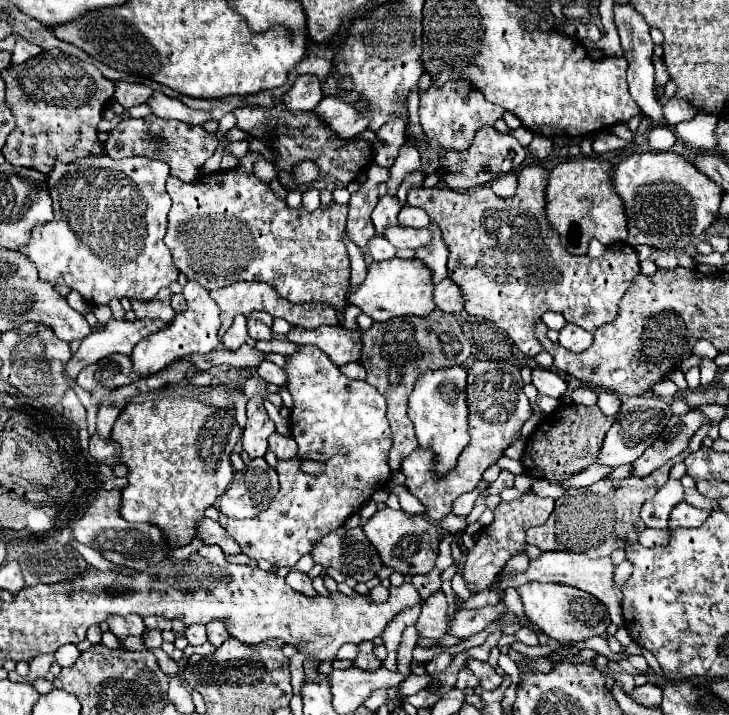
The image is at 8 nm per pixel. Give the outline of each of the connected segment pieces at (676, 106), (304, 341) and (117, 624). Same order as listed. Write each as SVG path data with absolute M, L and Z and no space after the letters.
M664 89L658 92L656 96L662 106L664 119L670 125L677 125L683 121L690 120L697 113L694 107L675 96L671 97L665 103L661 103L661 100L664 98Z
M295 327L287 339L297 345L315 345L329 355L329 359L343 367L347 363L357 363L361 359L361 333L349 331L345 327L319 327L313 331L305 331Z
M127 615L125 619L113 617L113 619L109 619L107 623L109 623L109 631L111 631L119 641L121 641L121 639L127 639L127 637L131 637L131 635L139 637L139 635L143 633L143 629L145 629L145 623L143 623L143 619L141 619L139 615Z

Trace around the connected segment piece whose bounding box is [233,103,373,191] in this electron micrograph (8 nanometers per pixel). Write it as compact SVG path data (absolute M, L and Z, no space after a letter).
M277 103L273 107L241 107L233 111L237 117L237 127L247 131L249 135L265 141L269 147L273 147L279 153L277 165L297 165L305 159L317 163L319 167L319 179L313 181L309 187L315 189L329 189L335 191L339 187L347 187L349 181L355 181L359 173L363 173L373 163L373 147L369 141L353 141L345 143L337 139L329 127L325 127L317 117L313 115L301 115L299 111L289 111L283 107L283 103Z

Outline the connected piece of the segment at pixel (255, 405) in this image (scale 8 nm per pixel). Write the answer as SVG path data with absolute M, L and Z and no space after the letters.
M255 395L247 403L247 425L241 437L243 451L247 451L251 459L263 457L267 451L267 439L271 433L275 433L275 423L269 419L263 407L263 399Z

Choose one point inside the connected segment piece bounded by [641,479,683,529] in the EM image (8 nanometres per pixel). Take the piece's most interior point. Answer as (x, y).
(655, 512)

